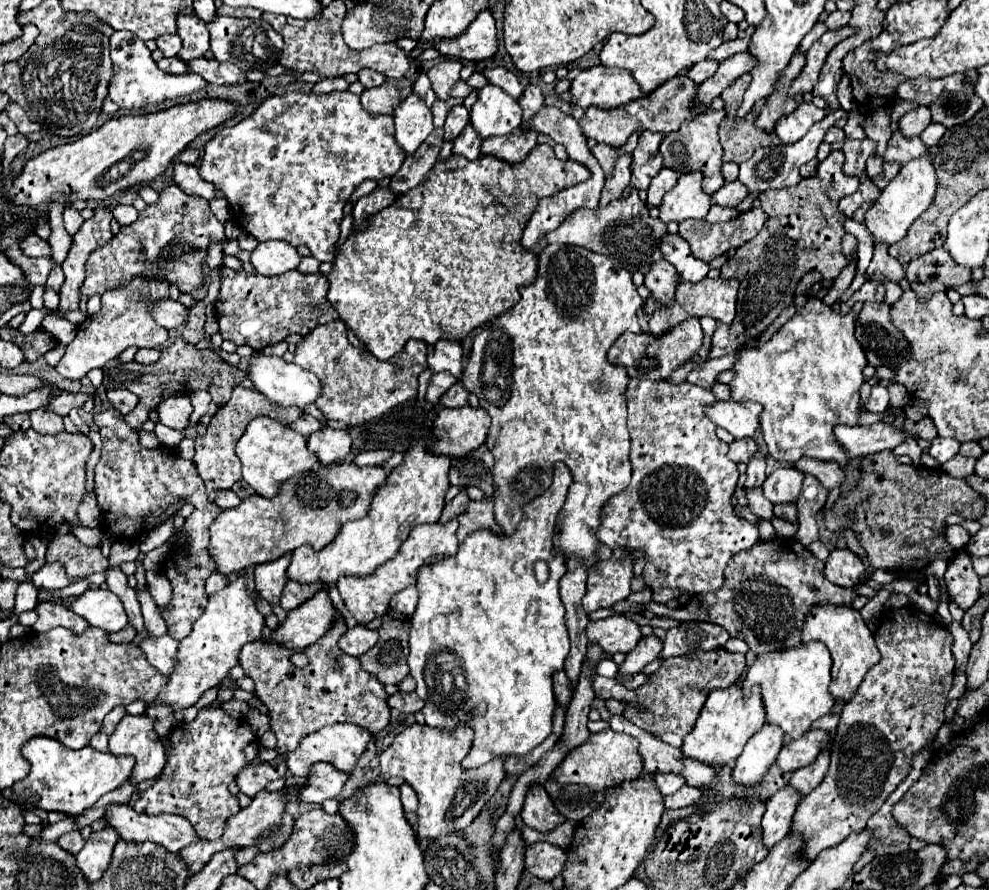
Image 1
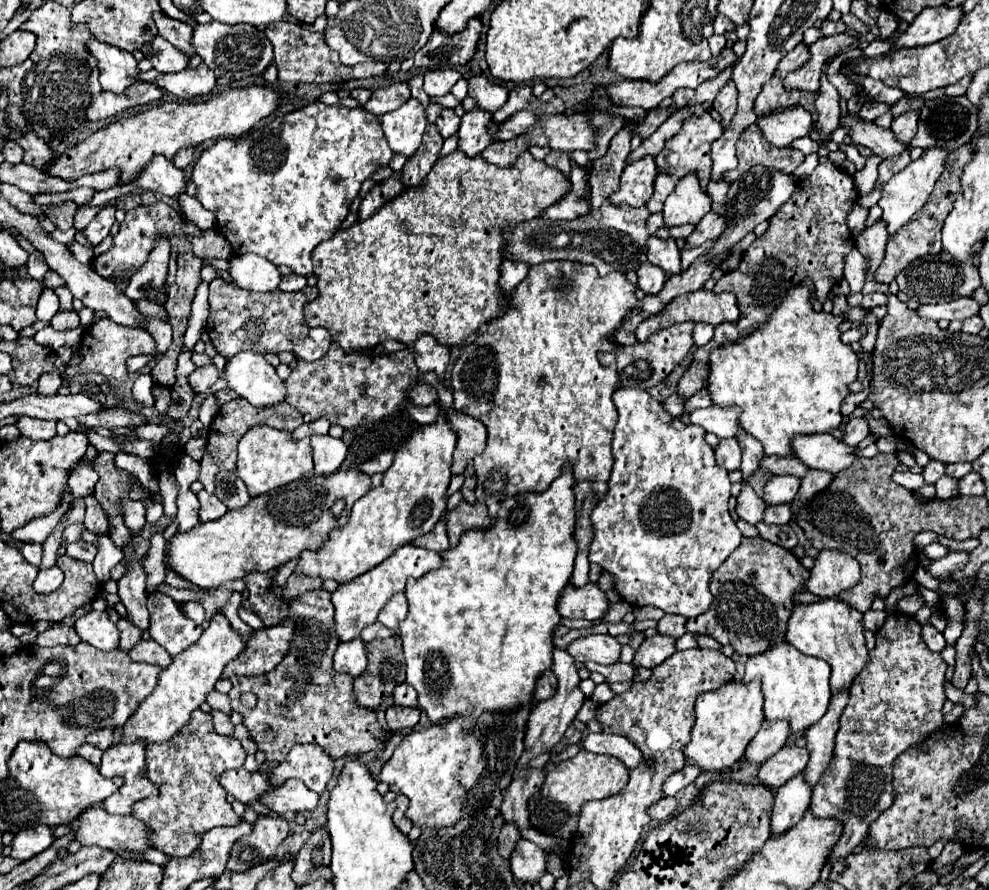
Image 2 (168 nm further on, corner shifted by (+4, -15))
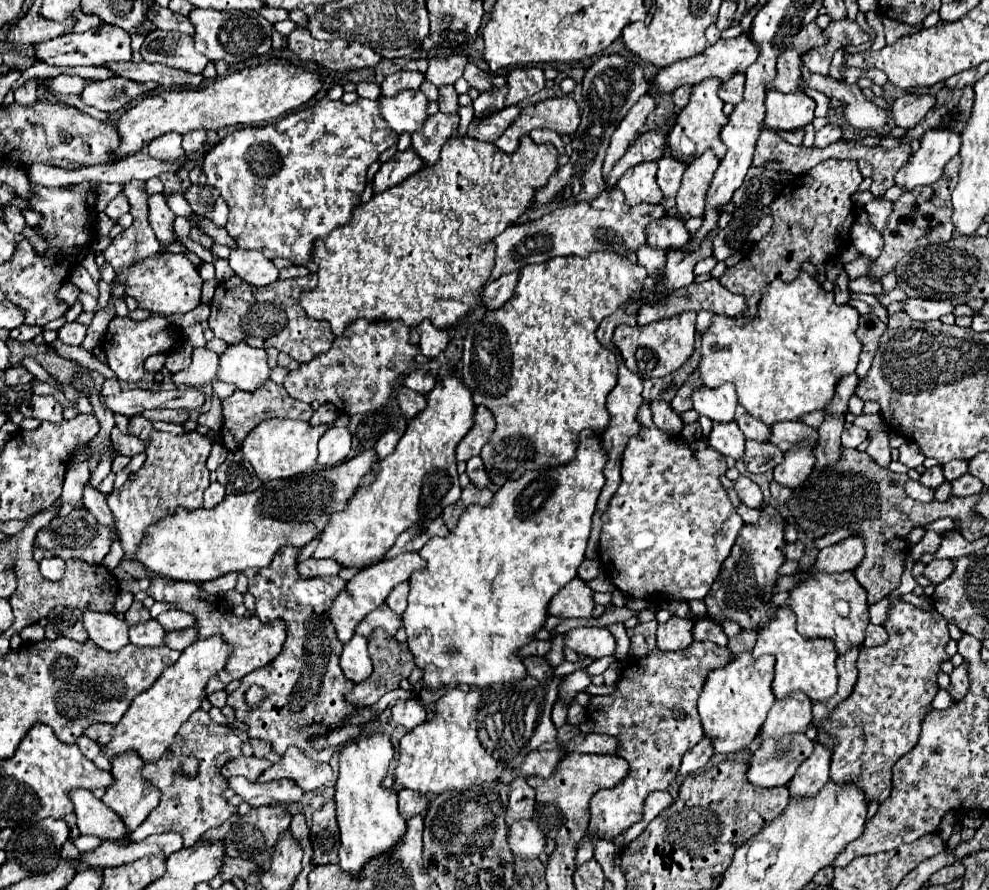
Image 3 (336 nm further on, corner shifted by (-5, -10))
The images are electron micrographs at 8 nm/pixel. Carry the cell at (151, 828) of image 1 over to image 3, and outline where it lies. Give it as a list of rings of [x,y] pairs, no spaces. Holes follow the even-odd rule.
[[[76,789],[70,793],[74,811],[78,817],[78,829],[82,835],[94,835],[98,839],[126,839],[126,825],[122,819],[110,811],[100,799],[96,799],[86,789]]]

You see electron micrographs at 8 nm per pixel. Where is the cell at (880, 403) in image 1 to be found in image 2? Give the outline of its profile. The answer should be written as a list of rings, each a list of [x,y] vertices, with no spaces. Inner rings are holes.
[[[851,418],[845,426],[845,432],[843,432],[843,438],[841,442],[843,444],[849,444],[849,446],[857,446],[863,438],[869,436],[869,426],[867,426],[867,420],[865,418]]]

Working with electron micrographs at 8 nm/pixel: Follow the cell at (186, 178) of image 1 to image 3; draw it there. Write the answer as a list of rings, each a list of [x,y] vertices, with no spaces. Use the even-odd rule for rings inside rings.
[[[166,133],[158,139],[154,139],[148,147],[148,153],[154,159],[162,159],[162,161],[172,161],[172,163],[186,163],[186,153],[180,147],[182,137],[178,133]]]

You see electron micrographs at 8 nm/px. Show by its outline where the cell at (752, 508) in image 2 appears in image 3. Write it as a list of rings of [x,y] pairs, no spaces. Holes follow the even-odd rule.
[[[740,477],[740,479],[736,481],[736,493],[738,493],[738,497],[742,499],[742,503],[744,503],[746,507],[760,509],[760,507],[764,505],[760,487],[758,487],[754,481],[750,481],[748,477]]]

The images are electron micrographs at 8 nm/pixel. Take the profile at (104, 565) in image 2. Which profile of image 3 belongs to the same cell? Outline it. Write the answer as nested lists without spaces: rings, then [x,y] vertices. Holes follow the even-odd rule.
[[[86,485],[84,487],[84,505],[94,517],[98,517],[98,523],[102,523],[102,525],[112,529],[114,541],[116,541],[118,539],[118,529],[114,527],[114,517],[112,517],[112,511],[108,509],[108,505],[106,505],[106,497],[100,495],[100,491],[96,491],[90,485]]]

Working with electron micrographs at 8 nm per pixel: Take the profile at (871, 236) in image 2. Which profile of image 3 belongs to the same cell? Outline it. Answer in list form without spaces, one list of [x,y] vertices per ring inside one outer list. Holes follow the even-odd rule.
[[[874,199],[874,201],[868,201],[864,205],[866,213],[870,215],[870,223],[872,227],[880,233],[882,227],[886,227],[886,219],[890,217],[890,211],[892,211],[892,203],[890,201],[884,201],[884,199]]]

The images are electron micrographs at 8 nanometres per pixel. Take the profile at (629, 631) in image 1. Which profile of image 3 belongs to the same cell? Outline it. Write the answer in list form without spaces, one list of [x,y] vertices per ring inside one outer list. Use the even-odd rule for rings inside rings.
[[[578,627],[566,633],[566,647],[586,657],[600,659],[614,655],[616,639],[606,627]]]

